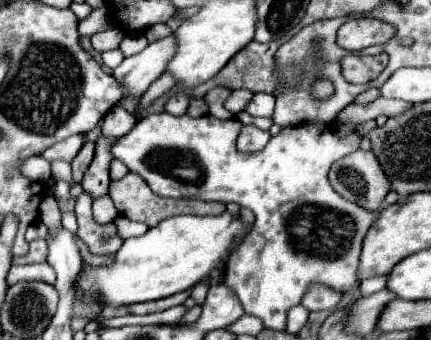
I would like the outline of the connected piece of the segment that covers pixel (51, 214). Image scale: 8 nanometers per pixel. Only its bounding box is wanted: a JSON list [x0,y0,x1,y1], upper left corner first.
[41,196,61,228]

